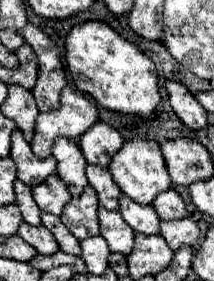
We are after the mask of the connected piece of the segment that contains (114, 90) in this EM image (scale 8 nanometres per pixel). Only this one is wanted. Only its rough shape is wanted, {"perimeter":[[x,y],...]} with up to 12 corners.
{"perimeter":[[104,22],[66,38],[78,90],[106,110],[150,116],[154,62]]}

